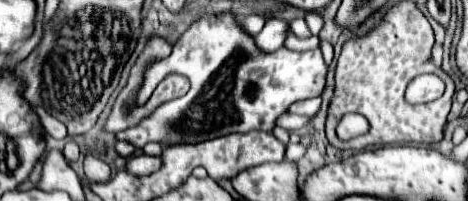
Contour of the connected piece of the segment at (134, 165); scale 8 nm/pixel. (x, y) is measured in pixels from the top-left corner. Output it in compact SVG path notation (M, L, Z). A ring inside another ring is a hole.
M138 152L138 154L134 154L134 156L126 162L126 168L124 168L124 170L126 170L130 176L140 178L140 176L146 176L146 174L156 172L160 166L162 166L162 160L160 160L158 156L146 156L146 154Z

